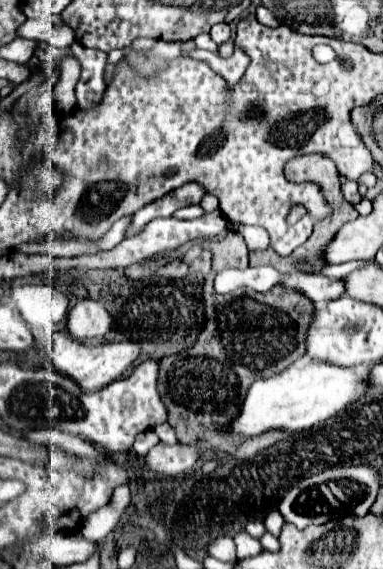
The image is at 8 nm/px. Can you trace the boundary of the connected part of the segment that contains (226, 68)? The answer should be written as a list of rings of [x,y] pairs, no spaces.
[[[235,45],[233,55],[227,57],[227,59],[217,57],[215,53],[198,48],[189,51],[187,57],[207,62],[215,73],[219,73],[219,75],[225,77],[229,87],[235,85],[243,77],[245,69],[247,69],[247,65],[251,61],[249,55],[245,51],[241,51],[241,47],[237,47],[237,45]]]

